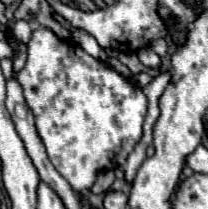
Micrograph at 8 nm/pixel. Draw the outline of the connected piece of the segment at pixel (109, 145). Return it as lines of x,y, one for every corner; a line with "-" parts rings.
35,28
27,46
27,62
17,82
35,116
47,158
75,192
85,192
93,186
97,172
125,164
141,140
147,98
131,80
89,56
73,40
57,38
49,28

